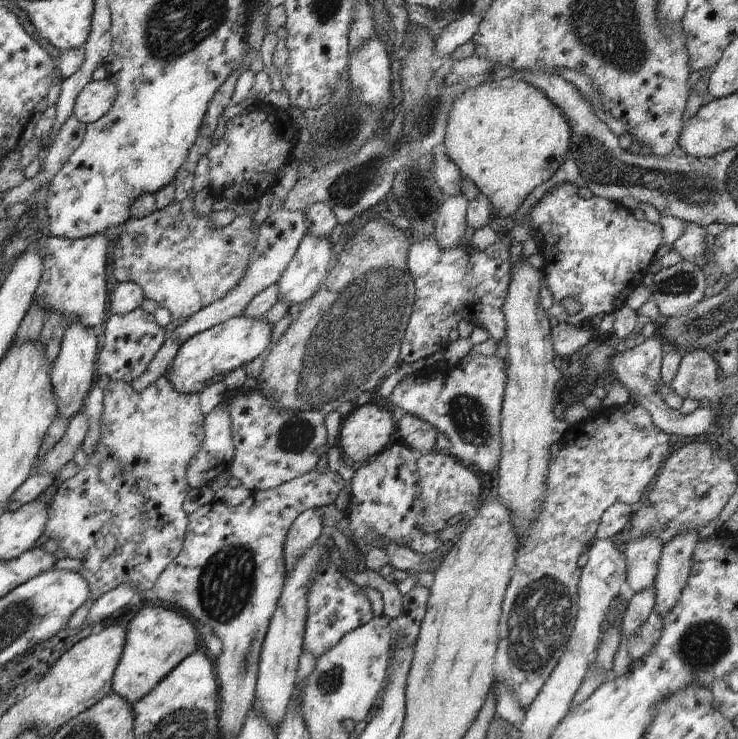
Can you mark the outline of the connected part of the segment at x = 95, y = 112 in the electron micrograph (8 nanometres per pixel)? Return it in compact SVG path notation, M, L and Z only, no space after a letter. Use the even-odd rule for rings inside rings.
M108 78L90 81L76 97L73 115L85 125L101 119L117 98L117 85Z

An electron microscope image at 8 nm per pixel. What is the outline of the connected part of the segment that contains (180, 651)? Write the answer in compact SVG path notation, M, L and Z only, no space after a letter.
M144 606L126 629L125 645L114 671L111 690L133 704L152 691L187 656L198 650L196 644L200 632L186 616L164 606Z

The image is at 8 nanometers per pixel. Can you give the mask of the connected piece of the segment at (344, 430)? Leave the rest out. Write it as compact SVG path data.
M366 403L355 408L340 425L340 434L338 436L338 445L341 445L344 458L348 462L366 462L379 452L382 452L390 436L396 428L396 415L393 412L380 408L378 404Z

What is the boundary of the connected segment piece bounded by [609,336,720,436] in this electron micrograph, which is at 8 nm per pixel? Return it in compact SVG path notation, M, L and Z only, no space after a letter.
M656 336L640 339L634 348L619 348L611 353L609 368L612 374L629 390L632 400L638 402L652 417L653 423L666 434L682 434L682 436L700 436L715 426L719 408L716 405L698 407L694 412L683 416L679 410L669 407L661 397L661 362L665 348Z

